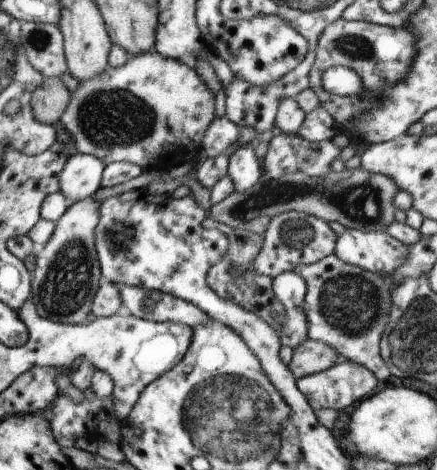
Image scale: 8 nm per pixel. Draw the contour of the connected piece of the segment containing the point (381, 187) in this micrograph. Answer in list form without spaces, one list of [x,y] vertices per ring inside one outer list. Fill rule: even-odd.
[[[361,166],[353,170],[328,172],[321,176],[306,176],[303,172],[293,172],[276,180],[260,178],[255,186],[245,192],[231,192],[219,204],[211,205],[205,216],[218,224],[235,228],[244,226],[258,216],[270,218],[281,212],[300,211],[325,222],[335,221],[346,228],[362,232],[383,232],[394,222],[393,196],[397,186],[383,174],[366,172]]]

